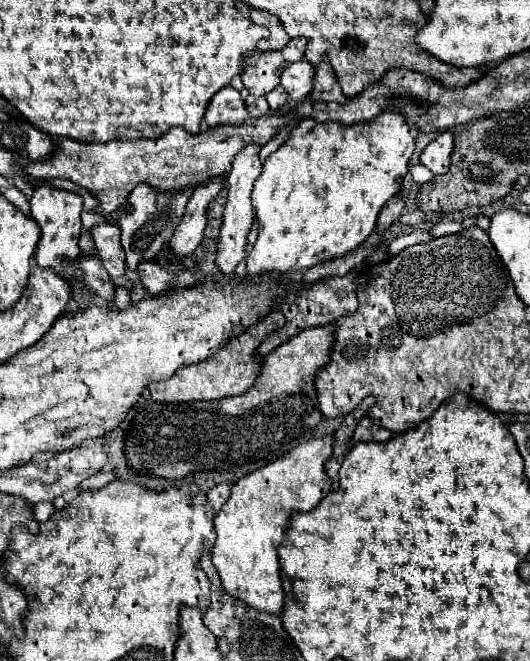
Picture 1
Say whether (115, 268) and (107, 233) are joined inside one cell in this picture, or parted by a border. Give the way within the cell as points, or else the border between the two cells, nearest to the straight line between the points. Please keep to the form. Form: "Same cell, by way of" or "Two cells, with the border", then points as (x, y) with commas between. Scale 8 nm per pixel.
Same cell, by way of (115, 260), (99, 240)

